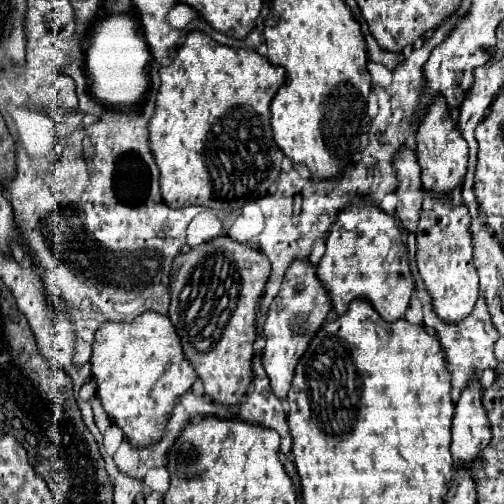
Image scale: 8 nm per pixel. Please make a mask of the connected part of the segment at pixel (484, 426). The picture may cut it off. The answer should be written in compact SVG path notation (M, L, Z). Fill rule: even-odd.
M468 384L456 402L452 424L452 456L458 464L470 464L476 454L490 442L488 412L482 404L482 384Z

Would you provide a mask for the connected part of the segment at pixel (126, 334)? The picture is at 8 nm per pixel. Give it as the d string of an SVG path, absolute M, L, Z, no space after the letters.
M144 312L144 316L138 316L136 320L132 320L132 324L104 322L96 330L90 364L92 364L92 376L98 384L98 398L102 400L106 414L122 428L128 440L136 446L146 446L162 436L164 420L172 412L174 400L180 394L188 392L196 380L192 366L182 354L180 338L176 336L176 330L170 318L158 312Z

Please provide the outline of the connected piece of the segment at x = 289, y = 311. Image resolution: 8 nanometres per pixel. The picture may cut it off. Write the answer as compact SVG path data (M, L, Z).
M292 260L288 272L284 274L282 288L276 294L276 300L272 300L264 322L266 348L262 354L262 364L272 382L272 390L276 392L276 396L286 398L286 392L292 384L294 368L300 356L306 352L310 338L326 320L330 308L332 308L332 300L320 278L316 276L316 266L310 260Z

